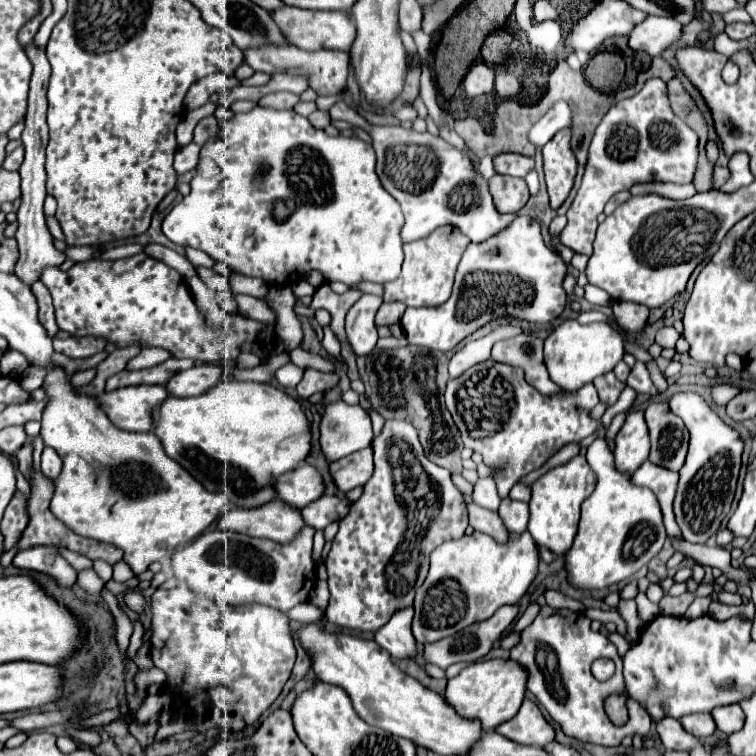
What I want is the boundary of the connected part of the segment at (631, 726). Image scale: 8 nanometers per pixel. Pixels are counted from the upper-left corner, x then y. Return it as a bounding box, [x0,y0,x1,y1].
[511,598,651,746]

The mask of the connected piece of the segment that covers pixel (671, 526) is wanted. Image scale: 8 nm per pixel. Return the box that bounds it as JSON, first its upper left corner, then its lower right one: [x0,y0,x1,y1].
[631,462,681,538]

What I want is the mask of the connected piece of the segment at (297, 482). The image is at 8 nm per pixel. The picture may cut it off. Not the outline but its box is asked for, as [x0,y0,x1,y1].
[277,464,325,508]

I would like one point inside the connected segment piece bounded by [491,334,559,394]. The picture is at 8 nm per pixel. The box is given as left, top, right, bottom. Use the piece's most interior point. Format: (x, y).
(526, 350)

